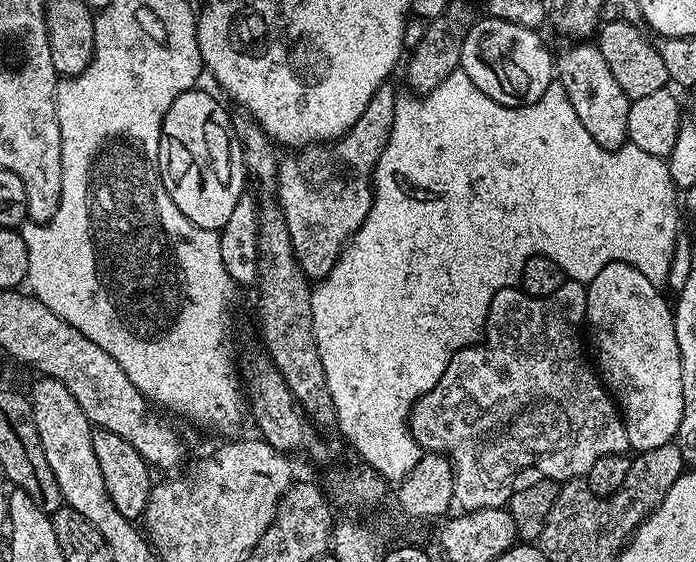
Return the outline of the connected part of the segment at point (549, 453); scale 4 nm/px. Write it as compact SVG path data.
M565 279L558 290L549 296L530 296L527 292L516 286L509 286L498 290L488 307L488 319L486 327L482 333L482 339L473 344L470 348L463 348L461 352L455 352L434 390L422 394L408 415L408 430L421 449L428 454L439 454L452 461L452 498L459 506L461 511L477 512L480 509L496 509L507 505L504 490L508 482L508 469L514 463L522 460L532 462L536 457L539 459L539 466L547 468L553 473L553 478L562 476L565 481L587 477L590 466L598 462L606 454L624 454L629 451L626 430L624 429L623 419L614 403L613 397L607 388L604 387L599 375L594 371L593 365L584 357L584 348L580 345L580 332L582 336L582 325L585 323L586 298L588 289L583 283L572 279Z

